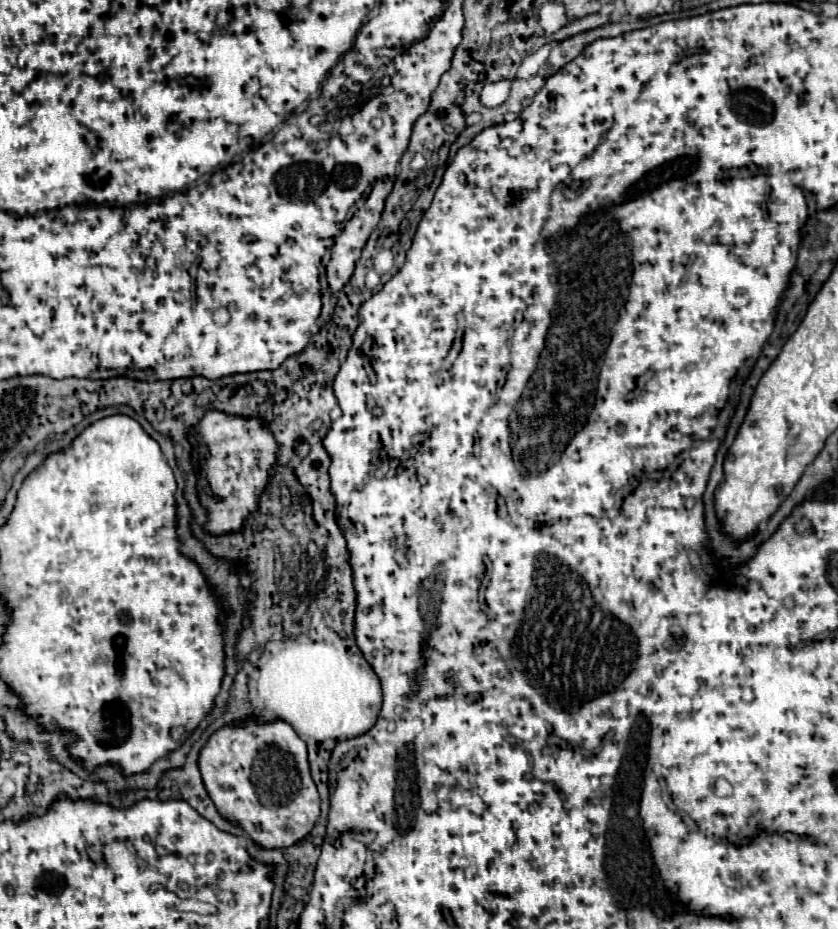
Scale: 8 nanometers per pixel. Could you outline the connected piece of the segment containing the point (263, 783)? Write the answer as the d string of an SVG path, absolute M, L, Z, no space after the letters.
M245 718L237 726L223 726L213 732L199 752L199 772L217 810L241 828L263 848L287 848L303 840L319 818L319 792L309 772L307 746L283 720L259 722Z

